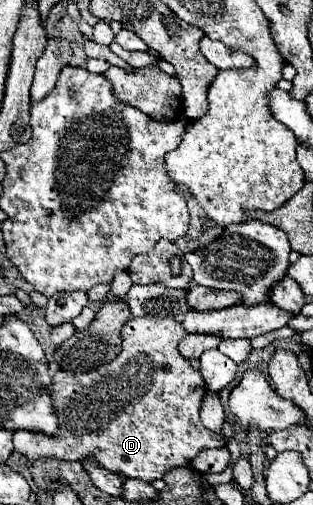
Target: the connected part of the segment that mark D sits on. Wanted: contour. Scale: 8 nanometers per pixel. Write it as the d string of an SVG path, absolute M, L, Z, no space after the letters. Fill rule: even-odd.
M132 317L122 327L120 335L124 339L122 351L114 361L84 375L70 375L62 369L54 373L50 393L58 407L60 433L56 437L46 437L44 433L36 431L16 431L16 453L26 457L28 461L78 461L88 455L94 455L108 471L150 483L154 479L162 479L164 473L176 465L188 465L198 451L224 445L222 435L208 431L200 423L198 411L206 393L206 385L200 371L192 369L192 365L184 361L184 357L180 357L178 353L178 341L186 335L184 327L174 317Z

